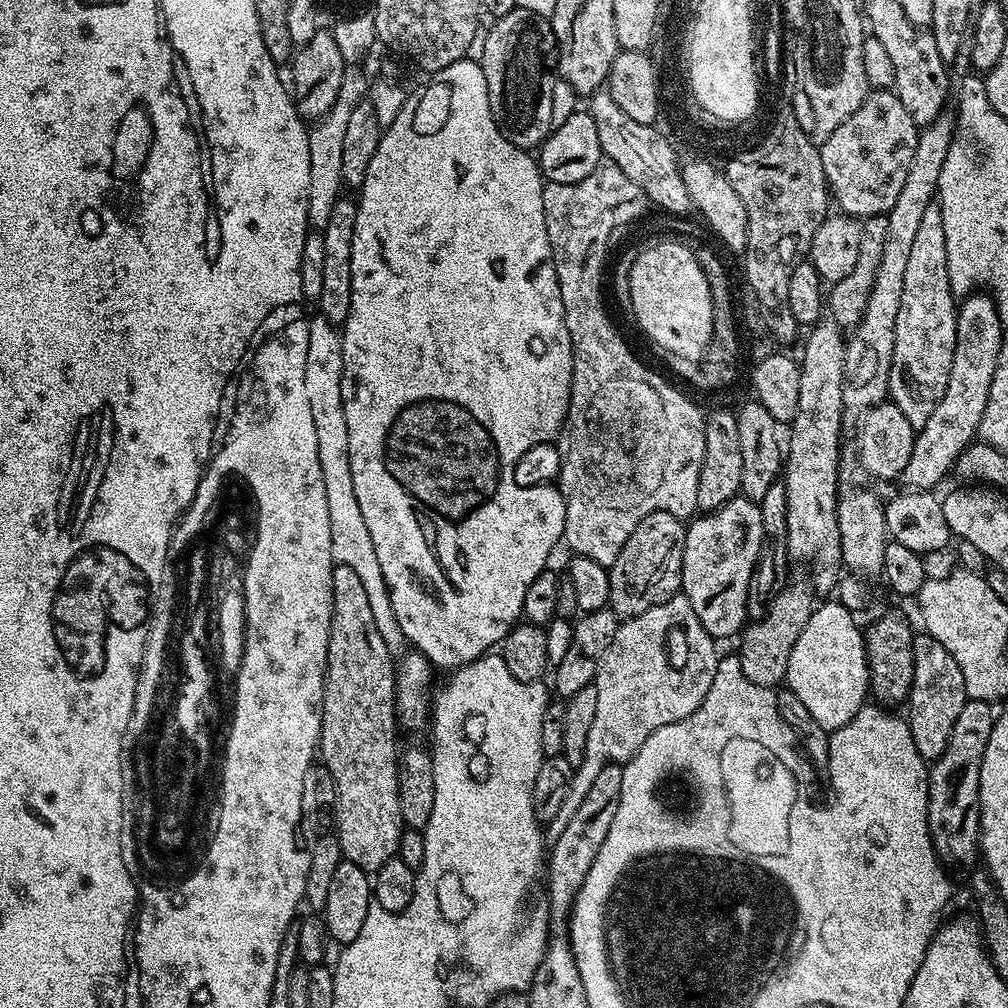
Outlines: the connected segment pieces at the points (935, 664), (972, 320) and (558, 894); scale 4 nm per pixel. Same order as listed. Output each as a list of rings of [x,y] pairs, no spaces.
[[[920,634],[913,639],[912,645],[914,678],[906,701],[906,719],[914,738],[914,746],[918,746],[918,754],[925,762],[934,762],[946,750],[954,722],[958,722],[958,714],[968,700],[968,695],[962,682],[962,670],[958,670],[958,662],[950,658],[950,650],[946,650],[942,642],[927,634]]]
[[[969,294],[959,301],[958,311],[956,313],[956,345],[953,352],[953,365],[950,366],[949,382],[946,383],[946,390],[941,400],[934,408],[934,414],[930,415],[930,418],[926,421],[926,426],[916,433],[916,441],[914,442],[914,450],[910,450],[910,462],[906,462],[906,470],[904,471],[902,480],[903,483],[908,484],[907,487],[912,490],[932,490],[944,480],[944,475],[947,472],[951,473],[956,467],[956,459],[968,449],[968,445],[973,443],[977,439],[980,431],[980,423],[982,422],[982,413],[986,410],[986,398],[990,398],[990,382],[994,382],[994,370],[998,370],[998,350],[1002,350],[1002,338],[1006,334],[1005,325],[1002,323],[998,310],[996,309],[996,302],[988,294]]]
[[[618,764],[606,766],[598,773],[598,779],[590,786],[590,794],[586,794],[582,806],[570,818],[570,826],[558,842],[550,846],[550,855],[546,860],[546,876],[548,872],[548,912],[552,915],[553,933],[565,931],[565,921],[571,917],[572,906],[576,903],[576,894],[584,884],[586,874],[590,874],[590,866],[594,858],[598,858],[598,850],[602,842],[606,842],[606,834],[610,830],[610,822],[614,822],[614,813],[618,810],[620,791],[622,790],[623,767]]]

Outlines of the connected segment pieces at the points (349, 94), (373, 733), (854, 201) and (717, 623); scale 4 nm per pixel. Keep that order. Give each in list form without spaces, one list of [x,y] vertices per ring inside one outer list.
[[[352,66],[342,78],[342,87],[338,89],[338,98],[334,106],[321,120],[315,121],[308,128],[308,145],[310,146],[310,186],[308,187],[308,222],[313,229],[323,230],[328,225],[330,214],[337,200],[341,199],[345,187],[342,170],[342,142],[345,141],[346,126],[350,114],[369,95],[370,80],[364,77],[363,67]]]
[[[336,564],[330,572],[330,623],[328,626],[328,666],[322,672],[319,755],[336,783],[335,835],[340,837],[342,854],[354,866],[375,874],[396,856],[404,819],[398,806],[398,747],[396,748],[396,669],[394,653],[382,642],[370,610],[366,590],[350,566]]]
[[[872,90],[868,97],[819,145],[831,199],[845,216],[883,216],[894,206],[906,182],[906,170],[920,137],[918,125],[892,90]]]
[[[743,494],[735,496],[713,512],[697,515],[687,525],[686,542],[684,543],[684,561],[682,562],[682,595],[694,606],[698,622],[705,633],[712,636],[732,636],[745,627],[749,619],[746,598],[752,571],[756,568],[756,559],[762,546],[762,514],[757,501],[748,500]]]

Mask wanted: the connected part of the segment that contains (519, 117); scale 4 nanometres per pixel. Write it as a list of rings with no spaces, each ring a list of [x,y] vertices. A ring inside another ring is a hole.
[[[518,6],[510,10],[510,14],[499,17],[493,24],[496,25],[489,30],[488,37],[484,40],[484,49],[478,55],[480,69],[486,78],[486,90],[490,94],[490,110],[503,136],[514,142],[514,146],[532,150],[543,144],[553,129],[550,124],[550,108],[554,80],[552,76],[548,77],[548,68],[544,65],[544,44],[552,46],[556,43],[552,21],[547,16],[539,16]]]

